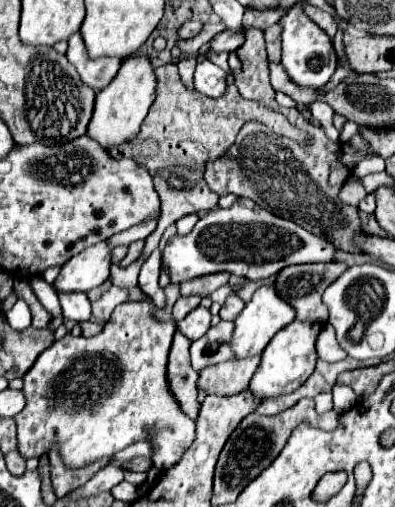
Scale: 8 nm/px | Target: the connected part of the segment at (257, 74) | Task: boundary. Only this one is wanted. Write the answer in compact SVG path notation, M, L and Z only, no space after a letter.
M246 28L246 42L236 50L242 72L234 72L234 84L244 98L264 102L272 110L278 110L278 102L274 100L274 88L268 78L268 58L264 48L264 34L256 28Z

